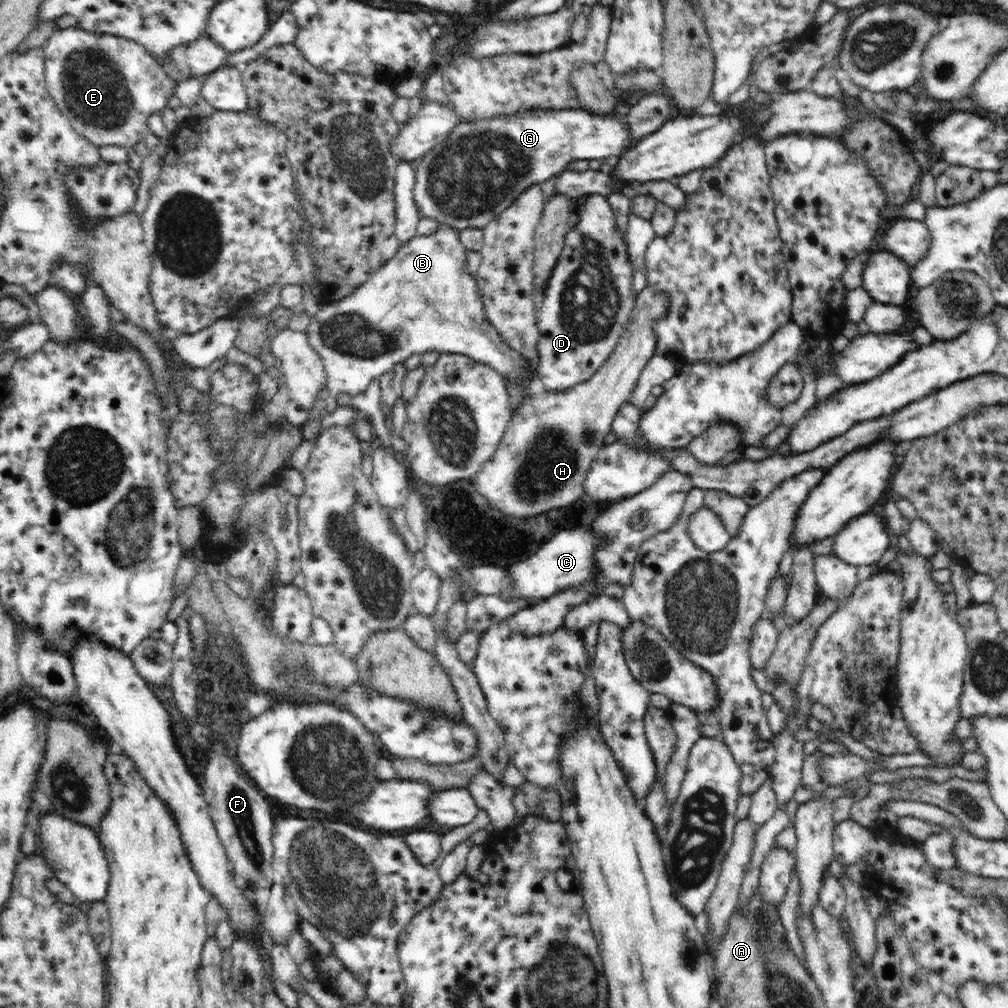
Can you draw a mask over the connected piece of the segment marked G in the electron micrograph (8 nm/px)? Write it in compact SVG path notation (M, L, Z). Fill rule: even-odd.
M526 110L514 116L498 116L488 120L462 121L440 144L419 160L415 160L414 200L424 218L433 218L443 225L464 230L483 229L492 219L506 210L520 194L532 184L546 182L566 171L566 166L576 160L602 162L611 156L620 156L636 144L626 125L620 121L620 112L612 115L596 115L579 110Z

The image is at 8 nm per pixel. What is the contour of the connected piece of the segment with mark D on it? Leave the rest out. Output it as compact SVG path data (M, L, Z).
M588 194L586 198L584 204L574 209L580 220L566 233L559 262L544 284L544 292L538 298L535 312L539 330L536 374L540 376L546 391L564 391L592 378L592 374L614 352L636 302L632 294L633 266L628 256L629 246L626 237L622 239L616 230L616 219L608 199L601 194Z

